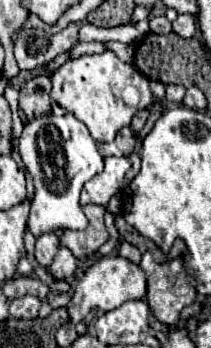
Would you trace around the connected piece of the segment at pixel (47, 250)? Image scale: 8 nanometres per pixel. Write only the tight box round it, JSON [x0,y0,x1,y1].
[36,232,60,268]

